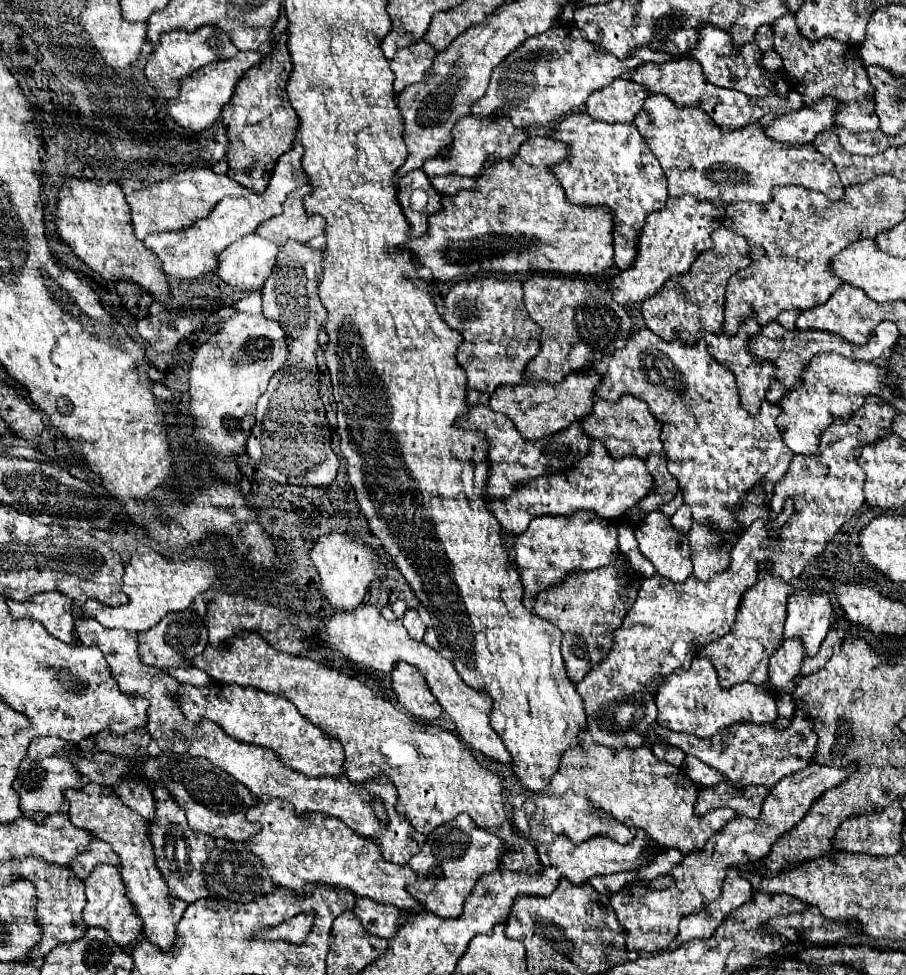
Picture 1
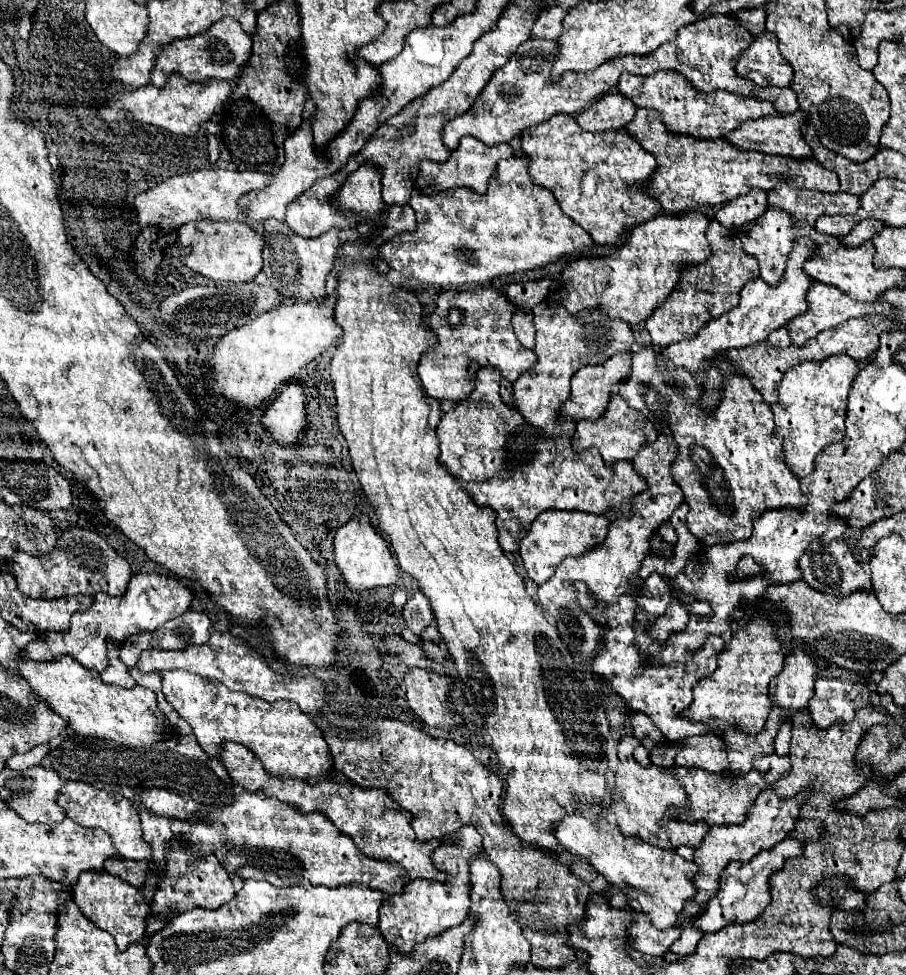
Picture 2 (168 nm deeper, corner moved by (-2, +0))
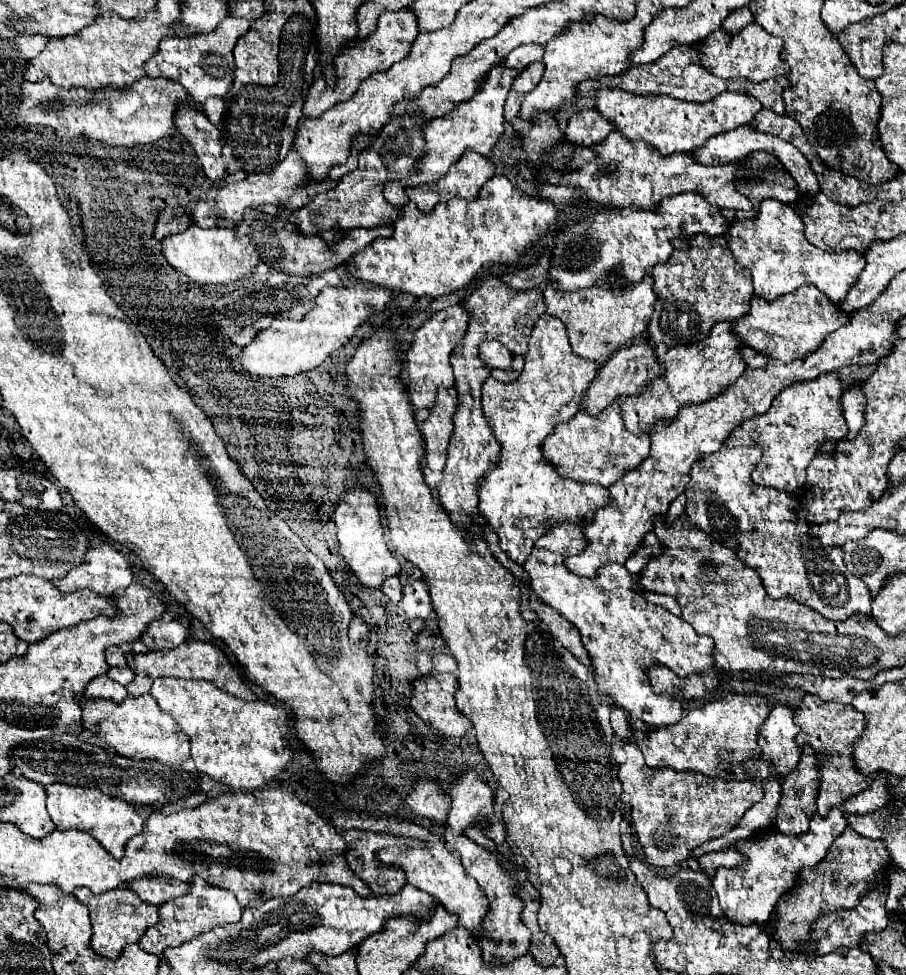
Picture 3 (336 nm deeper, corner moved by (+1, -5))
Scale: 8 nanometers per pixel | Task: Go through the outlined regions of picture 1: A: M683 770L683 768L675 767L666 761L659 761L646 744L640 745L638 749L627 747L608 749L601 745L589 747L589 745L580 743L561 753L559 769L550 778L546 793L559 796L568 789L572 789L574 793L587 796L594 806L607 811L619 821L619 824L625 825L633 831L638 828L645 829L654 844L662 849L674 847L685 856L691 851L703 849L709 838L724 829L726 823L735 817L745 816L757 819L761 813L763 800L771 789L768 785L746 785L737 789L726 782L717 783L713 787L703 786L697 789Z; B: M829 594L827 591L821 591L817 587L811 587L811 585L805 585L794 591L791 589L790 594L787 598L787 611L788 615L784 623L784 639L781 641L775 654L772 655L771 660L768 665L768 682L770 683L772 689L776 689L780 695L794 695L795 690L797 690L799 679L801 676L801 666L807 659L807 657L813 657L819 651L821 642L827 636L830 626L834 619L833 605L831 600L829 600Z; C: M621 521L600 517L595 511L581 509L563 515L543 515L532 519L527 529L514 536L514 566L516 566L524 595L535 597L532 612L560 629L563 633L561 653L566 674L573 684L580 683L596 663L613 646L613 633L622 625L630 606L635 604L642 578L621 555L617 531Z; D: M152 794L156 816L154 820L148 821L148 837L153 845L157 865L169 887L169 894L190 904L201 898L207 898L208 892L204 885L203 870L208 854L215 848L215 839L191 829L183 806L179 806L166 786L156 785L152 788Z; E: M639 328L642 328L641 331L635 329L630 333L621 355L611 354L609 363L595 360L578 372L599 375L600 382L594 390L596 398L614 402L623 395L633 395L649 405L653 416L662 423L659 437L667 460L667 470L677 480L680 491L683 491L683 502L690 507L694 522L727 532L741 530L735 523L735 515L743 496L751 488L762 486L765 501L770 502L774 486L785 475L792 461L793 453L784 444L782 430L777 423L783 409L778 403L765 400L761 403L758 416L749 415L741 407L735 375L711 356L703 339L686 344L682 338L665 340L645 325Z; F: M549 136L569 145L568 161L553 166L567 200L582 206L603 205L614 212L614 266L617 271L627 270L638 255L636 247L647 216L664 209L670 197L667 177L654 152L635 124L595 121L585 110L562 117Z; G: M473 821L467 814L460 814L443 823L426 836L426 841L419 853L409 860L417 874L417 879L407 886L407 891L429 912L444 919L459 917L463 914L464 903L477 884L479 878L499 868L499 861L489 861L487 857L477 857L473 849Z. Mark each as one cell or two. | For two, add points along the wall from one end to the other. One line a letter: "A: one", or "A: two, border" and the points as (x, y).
A: two, border (697, 789), (693, 806), (697, 814), (727, 807), (732, 808), (738, 815)
B: two, border (784, 638), (798, 636), (803, 643), (807, 656)
C: two, border (621, 555), (613, 564), (574, 573), (555, 587), (542, 590), (534, 596)
D: one
E: one
F: one
G: one

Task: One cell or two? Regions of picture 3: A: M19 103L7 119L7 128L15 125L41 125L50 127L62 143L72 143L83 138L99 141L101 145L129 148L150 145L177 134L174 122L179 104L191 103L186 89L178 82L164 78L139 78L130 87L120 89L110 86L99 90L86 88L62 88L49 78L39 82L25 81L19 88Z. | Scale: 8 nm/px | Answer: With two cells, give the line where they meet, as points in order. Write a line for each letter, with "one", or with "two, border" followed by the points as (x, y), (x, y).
A: one

